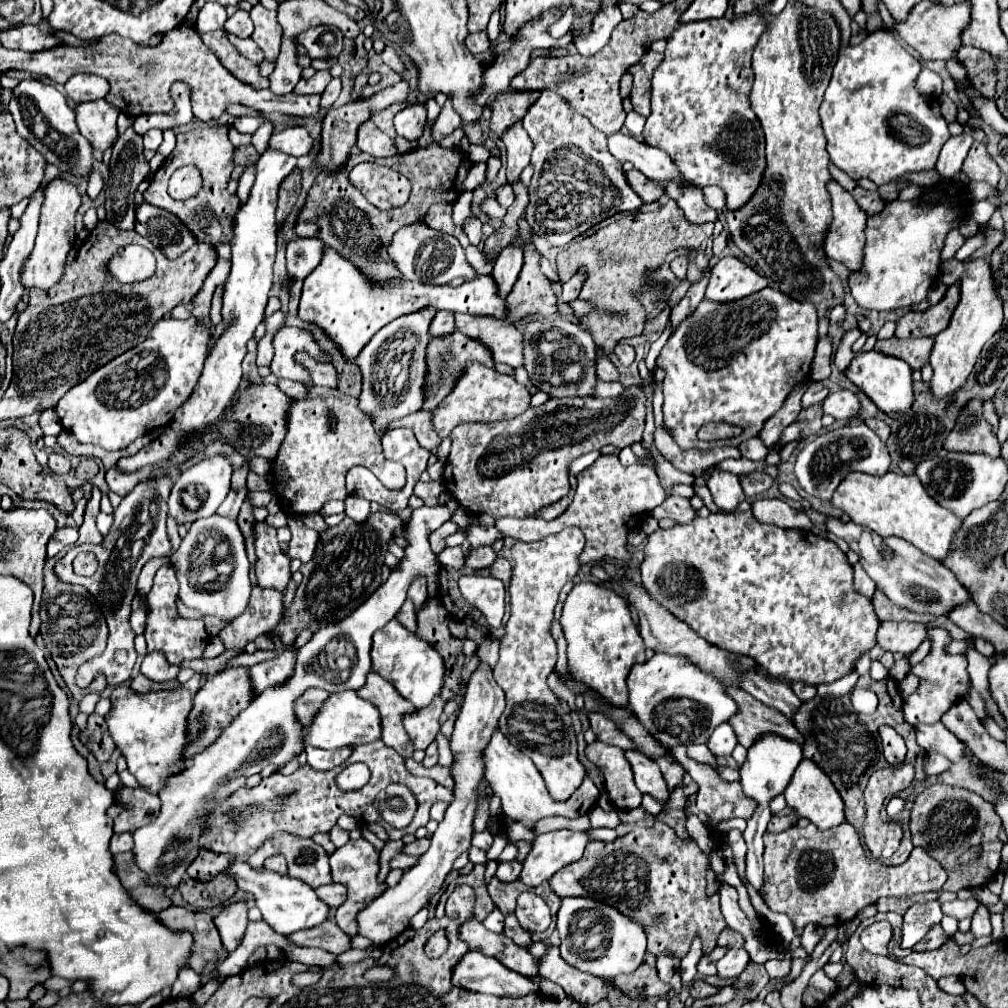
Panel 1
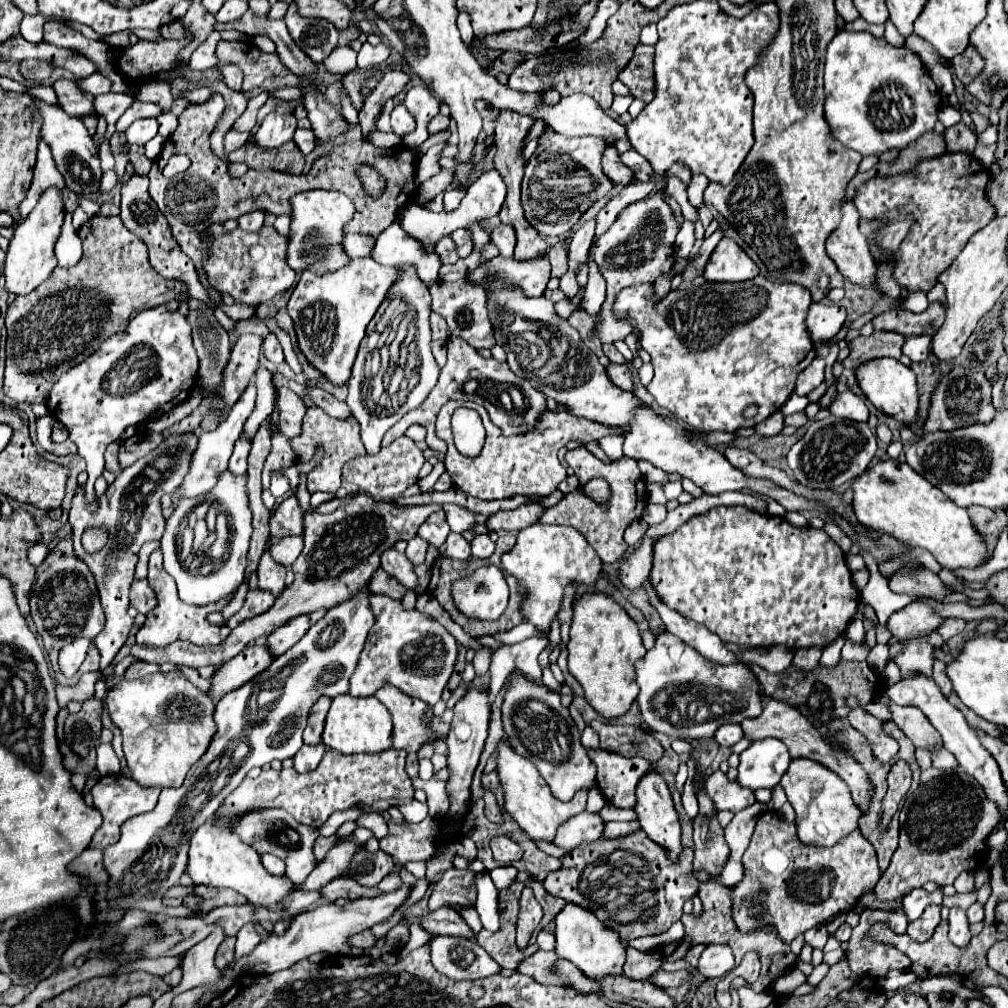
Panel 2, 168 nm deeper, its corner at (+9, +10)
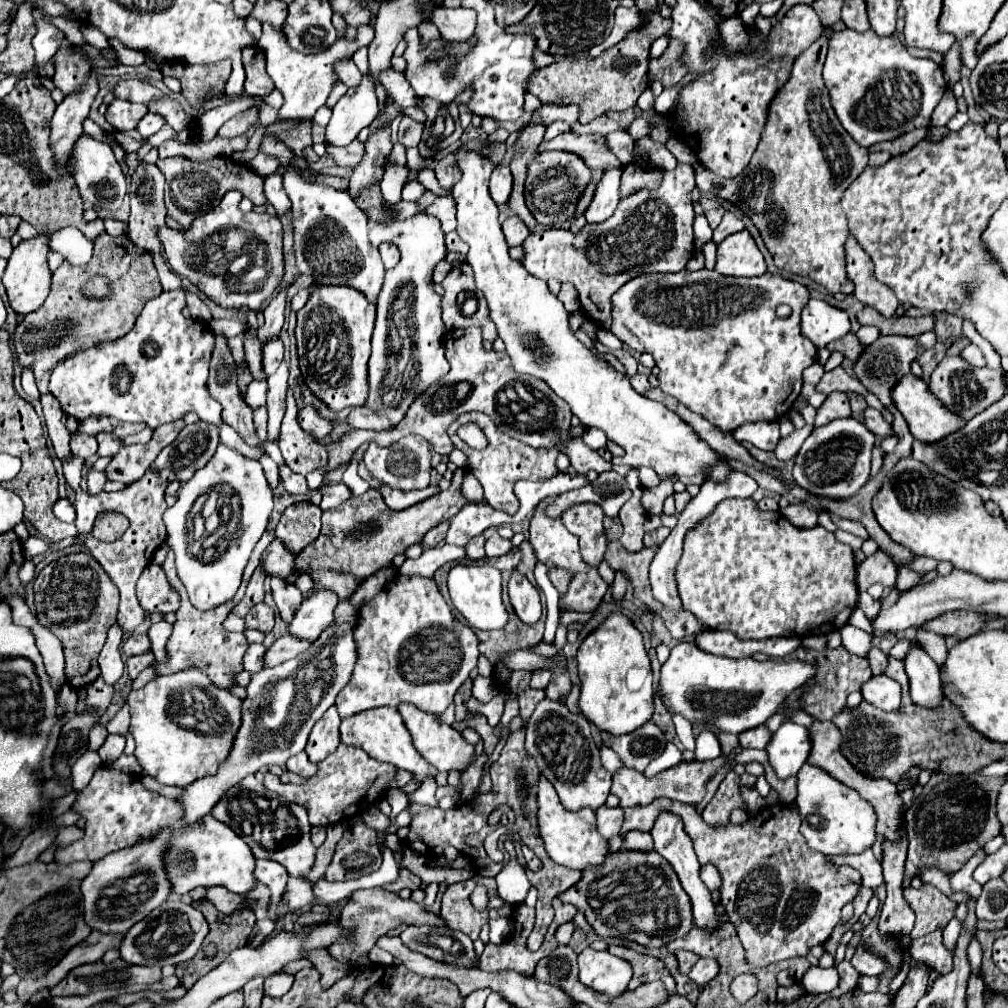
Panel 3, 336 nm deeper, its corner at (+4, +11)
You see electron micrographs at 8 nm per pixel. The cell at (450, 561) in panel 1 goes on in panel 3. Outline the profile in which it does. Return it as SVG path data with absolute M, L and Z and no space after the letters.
M482 534L476 536L476 538L472 538L470 544L466 546L466 550L468 550L468 558L472 558L472 560L482 560L482 558L486 558L484 542L486 542L486 536L482 536Z

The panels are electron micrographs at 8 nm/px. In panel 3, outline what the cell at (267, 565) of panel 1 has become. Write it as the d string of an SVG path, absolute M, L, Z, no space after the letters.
M272 578L272 596L274 596L274 602L278 606L280 618L286 624L290 624L290 618L294 618L304 596L300 594L300 590L294 584L284 582L282 578Z

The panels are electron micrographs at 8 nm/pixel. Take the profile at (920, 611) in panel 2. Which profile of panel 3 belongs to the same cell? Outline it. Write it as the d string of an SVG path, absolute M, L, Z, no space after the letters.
M946 612L936 620L924 624L924 628L930 632L942 636L956 636L958 640L978 634L984 626L986 626L986 616L978 612Z

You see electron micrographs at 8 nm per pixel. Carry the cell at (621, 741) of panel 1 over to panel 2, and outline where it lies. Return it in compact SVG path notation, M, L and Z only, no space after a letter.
M589 723L601 741L601 749L615 751L623 757L643 757L649 761L659 761L663 757L663 747L655 737L649 737L645 731L641 735L639 727L617 725L617 723Z

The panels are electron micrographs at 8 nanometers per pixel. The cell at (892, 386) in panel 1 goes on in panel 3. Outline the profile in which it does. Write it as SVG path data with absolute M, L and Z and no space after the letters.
M912 374L904 376L892 390L892 398L898 406L898 410L904 414L908 426L910 426L910 432L916 440L920 442L926 442L926 444L934 444L942 438L946 438L946 434L954 434L954 430L960 430L962 426L966 426L966 420L958 418L954 412L946 410L946 406L942 406L942 402L938 402L930 390L928 390L928 384L922 380L922 378L916 378Z

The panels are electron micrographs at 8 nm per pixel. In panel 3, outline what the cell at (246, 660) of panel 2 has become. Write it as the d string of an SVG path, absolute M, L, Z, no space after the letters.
M284 634L274 642L272 648L266 650L264 666L278 666L290 658L296 658L298 654L308 650L310 644L312 644L310 640L302 640L302 638L294 638L292 634Z

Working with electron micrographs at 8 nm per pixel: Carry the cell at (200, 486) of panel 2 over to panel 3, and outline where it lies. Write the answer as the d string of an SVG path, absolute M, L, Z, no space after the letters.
M254 380L246 392L246 402L250 404L250 408L264 406L266 404L266 392L268 392L266 380Z

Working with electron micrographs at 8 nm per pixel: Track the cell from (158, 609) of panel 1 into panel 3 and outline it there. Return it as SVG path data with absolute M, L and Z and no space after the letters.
M264 532L264 536L262 536L260 542L256 544L256 548L254 548L254 552L252 552L252 556L250 556L250 560L248 560L248 566L246 566L244 576L242 576L242 586L240 586L240 590L236 592L236 596L234 596L230 602L226 602L224 606L216 606L216 608L210 608L210 610L206 610L206 612L200 612L198 608L194 608L194 606L190 604L188 594L186 594L186 588L184 588L184 584L180 582L180 578L178 578L178 574L176 574L174 552L172 552L172 550L168 552L166 562L164 562L164 570L166 570L166 576L168 576L168 580L170 580L170 584L178 590L178 594L180 594L180 598L182 598L182 606L180 606L180 610L176 612L174 632L172 632L168 644L166 644L168 662L156 664L156 676L174 674L174 672L184 670L184 668L188 668L188 666L198 666L200 670L204 670L204 672L214 680L214 684L216 684L218 688L230 690L230 688L236 684L234 674L236 674L236 672L242 672L242 656L244 656L244 652L248 650L248 640L246 640L244 634L232 634L232 632L224 630L222 622L224 622L226 616L232 612L232 608L242 600L244 590L246 590L246 586L248 586L248 582L250 582L250 576L254 574L254 570L256 570L256 566L258 566L260 552L262 552L274 538L276 538L274 534Z

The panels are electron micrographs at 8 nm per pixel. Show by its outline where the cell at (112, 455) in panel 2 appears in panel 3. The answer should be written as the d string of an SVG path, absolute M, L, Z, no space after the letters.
M100 432L100 434L96 434L96 440L98 440L98 454L100 456L114 456L120 448L122 448L122 444L120 444L120 440L118 440L118 436L114 436L114 434L110 434L110 432Z

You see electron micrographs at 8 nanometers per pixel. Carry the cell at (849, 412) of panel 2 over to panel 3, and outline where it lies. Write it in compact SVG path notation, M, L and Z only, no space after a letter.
M866 408L864 412L864 424L868 426L868 430L876 436L894 436L894 430L892 430L892 424L888 424L882 414L874 408Z

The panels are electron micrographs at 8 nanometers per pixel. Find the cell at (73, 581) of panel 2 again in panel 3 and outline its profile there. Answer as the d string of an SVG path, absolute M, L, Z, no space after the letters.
M86 552L68 554L40 570L34 582L38 620L60 638L66 656L66 676L74 688L84 688L100 676L98 654L108 628L116 622L118 588L102 566Z

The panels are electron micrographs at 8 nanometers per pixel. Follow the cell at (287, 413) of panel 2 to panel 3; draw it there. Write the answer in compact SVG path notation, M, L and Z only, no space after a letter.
M304 406L304 408L300 410L298 422L300 422L300 426L302 426L304 432L312 434L312 436L318 438L318 440L324 440L324 438L332 432L332 422L320 418L320 416L316 414L316 410L310 408L310 406Z

